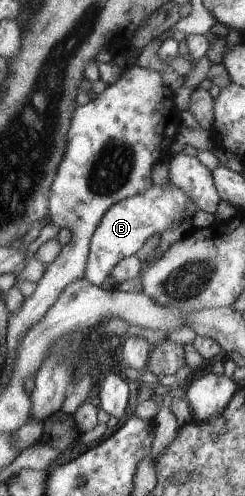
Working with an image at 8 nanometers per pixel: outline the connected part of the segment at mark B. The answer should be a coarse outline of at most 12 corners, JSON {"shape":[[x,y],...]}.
{"shape":[[170,182],[115,202],[90,237],[83,277],[100,286],[194,208]]}

